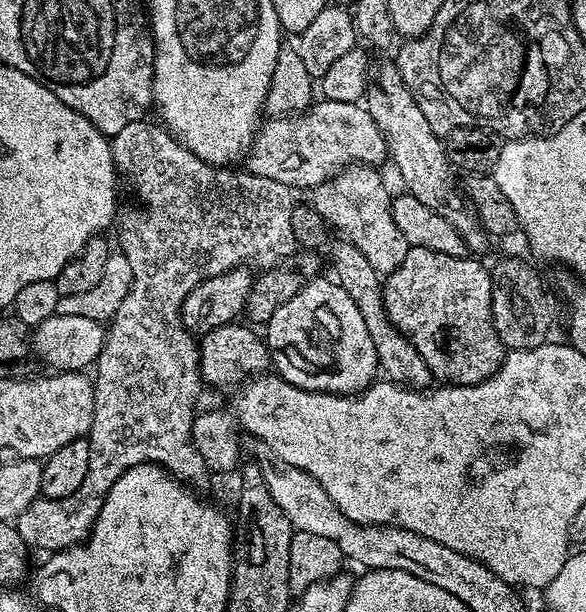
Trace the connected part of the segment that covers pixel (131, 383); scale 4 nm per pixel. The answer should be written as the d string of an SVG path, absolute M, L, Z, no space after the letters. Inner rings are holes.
M143 118L128 122L124 130L109 137L118 175L134 187L142 203L142 213L135 218L134 224L126 224L118 232L118 244L122 247L119 248L120 254L132 270L132 286L105 329L103 348L96 361L98 380L96 376L93 381L94 413L88 433L88 478L80 482L76 494L68 494L68 498L59 500L36 499L16 519L20 538L27 548L39 548L42 554L65 552L67 548L83 543L98 521L108 490L112 490L116 478L132 466L160 464L191 489L203 490L209 486L212 473L191 441L198 408L200 372L196 365L200 348L194 333L182 325L182 303L196 286L200 286L200 282L216 278L216 274L243 265L253 265L258 270L273 268L281 260L293 256L299 247L298 239L292 234L292 210L296 200L291 188L272 182L272 178L253 176L245 170L234 172L238 170L205 164L182 147L165 127L148 121Z

